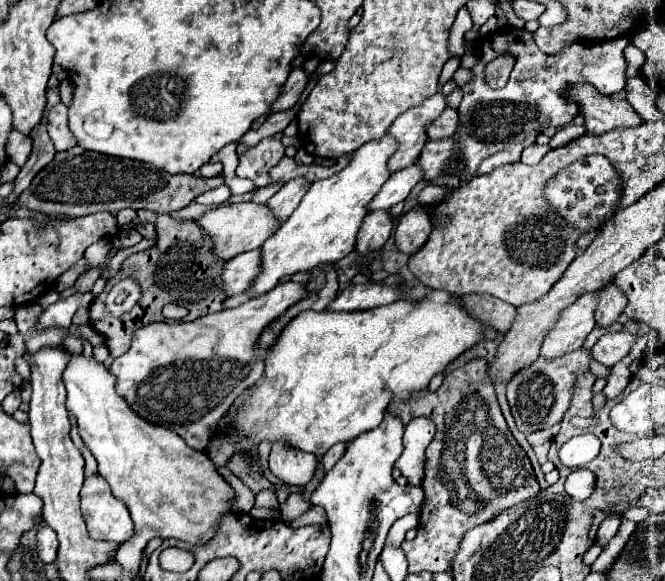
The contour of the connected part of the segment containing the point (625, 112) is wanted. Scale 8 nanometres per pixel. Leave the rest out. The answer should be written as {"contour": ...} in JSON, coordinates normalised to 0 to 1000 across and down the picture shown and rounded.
{"contour":[[[886,143],[859,146],[853,153],[853,167],[856,174],[865,174],[871,198],[880,205],[883,225],[892,232],[919,225],[925,219],[955,219],[967,212],[943,170],[898,160],[898,153]]]}

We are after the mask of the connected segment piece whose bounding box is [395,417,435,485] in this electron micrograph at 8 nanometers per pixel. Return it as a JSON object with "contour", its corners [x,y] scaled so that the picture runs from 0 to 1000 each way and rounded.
{"contour":[[[627,718],[609,735],[609,749],[606,749],[609,773],[606,773],[606,783],[597,790],[594,804],[603,807],[603,814],[612,824],[627,828],[627,835],[633,835],[633,824],[636,824],[639,773],[648,762],[651,749],[654,749],[654,731],[642,718]]]}

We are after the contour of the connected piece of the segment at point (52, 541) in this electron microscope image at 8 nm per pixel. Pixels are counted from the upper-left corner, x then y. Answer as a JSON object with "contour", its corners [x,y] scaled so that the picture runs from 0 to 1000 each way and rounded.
{"contour":[[[71,904],[56,917],[56,948],[68,969],[80,969],[86,962],[86,921]]]}

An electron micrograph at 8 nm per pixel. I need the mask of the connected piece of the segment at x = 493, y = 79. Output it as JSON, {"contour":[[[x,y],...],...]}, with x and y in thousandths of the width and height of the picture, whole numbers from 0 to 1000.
{"contour":[[[759,95],[759,98],[747,98],[744,105],[738,105],[738,108],[732,112],[732,139],[735,139],[735,146],[738,146],[741,153],[759,150],[762,136],[765,136],[768,112],[771,112],[771,105],[768,105],[768,98],[762,98],[762,95]]]}

